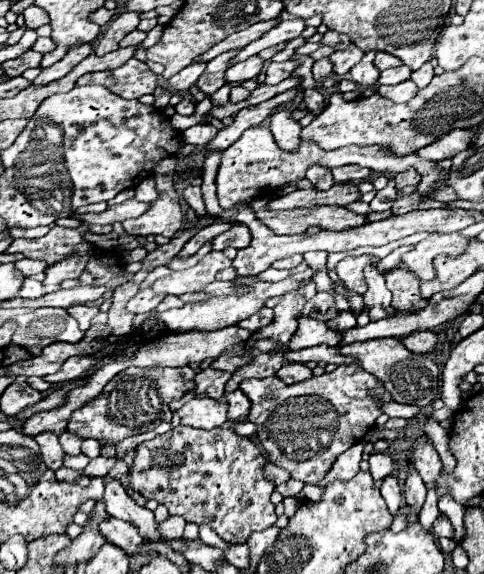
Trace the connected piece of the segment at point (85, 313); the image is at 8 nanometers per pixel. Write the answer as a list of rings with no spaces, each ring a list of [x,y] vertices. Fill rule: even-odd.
[[[74,305],[74,307],[68,307],[66,311],[80,323],[80,329],[86,331],[86,329],[90,327],[92,317],[94,317],[100,309],[98,309],[98,307],[86,307],[86,305]]]

